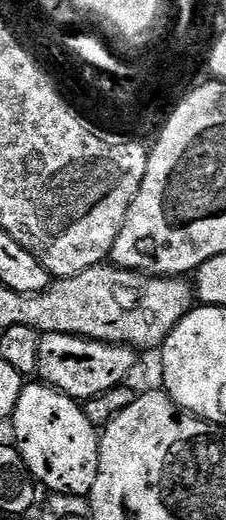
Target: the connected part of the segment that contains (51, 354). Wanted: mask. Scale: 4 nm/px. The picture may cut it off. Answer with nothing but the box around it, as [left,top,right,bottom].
[37,333,139,403]

